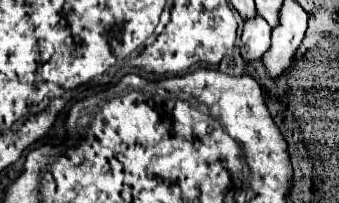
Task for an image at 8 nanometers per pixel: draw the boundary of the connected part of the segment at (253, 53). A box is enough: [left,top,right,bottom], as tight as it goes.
[240,17,270,61]

